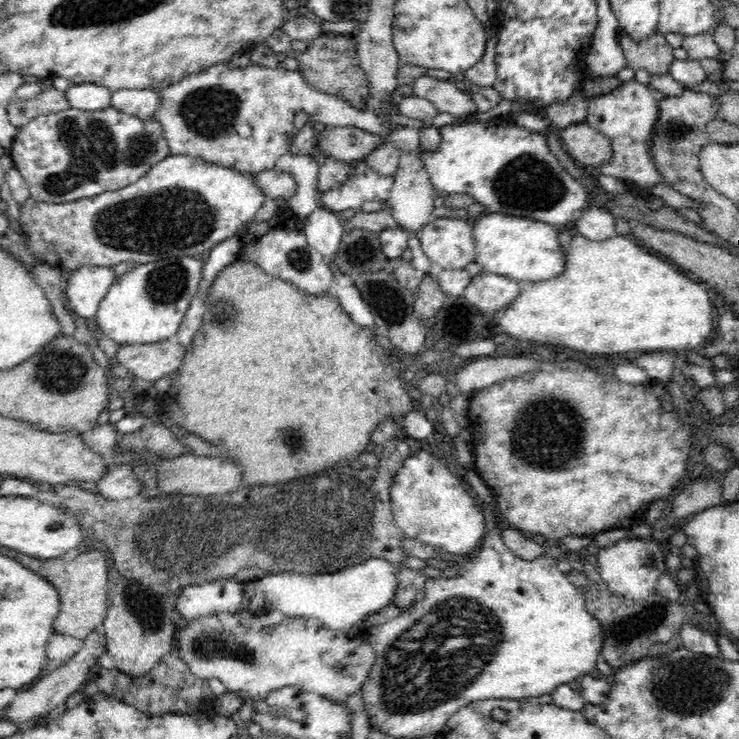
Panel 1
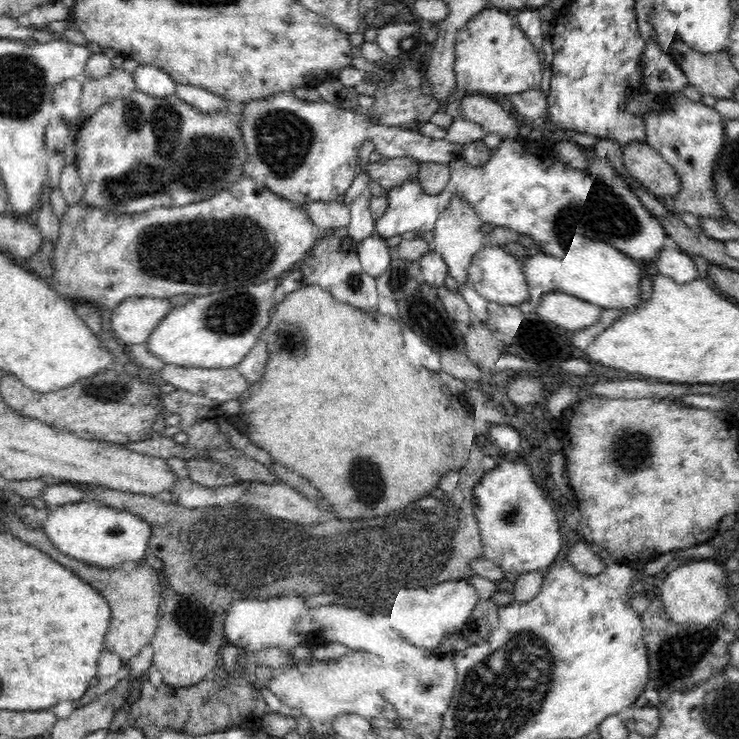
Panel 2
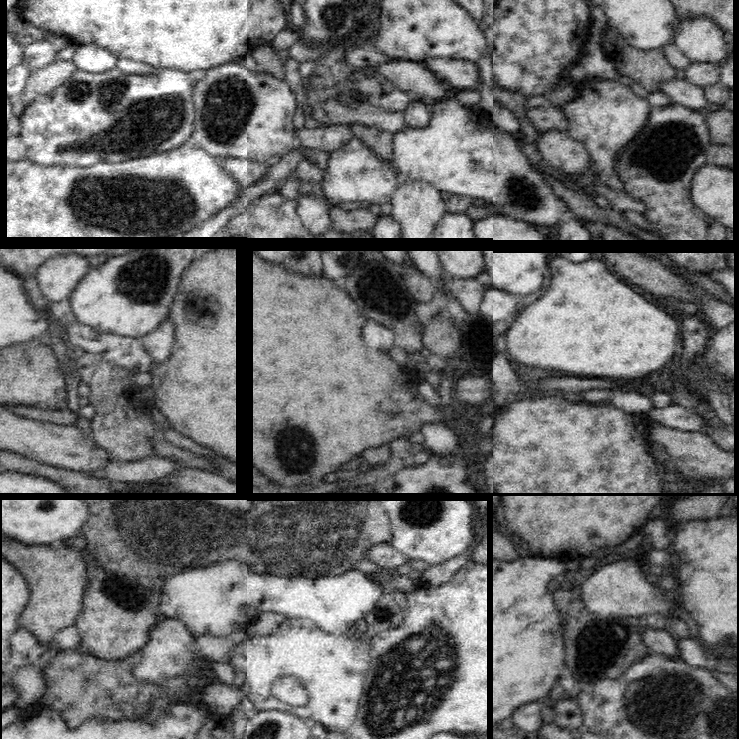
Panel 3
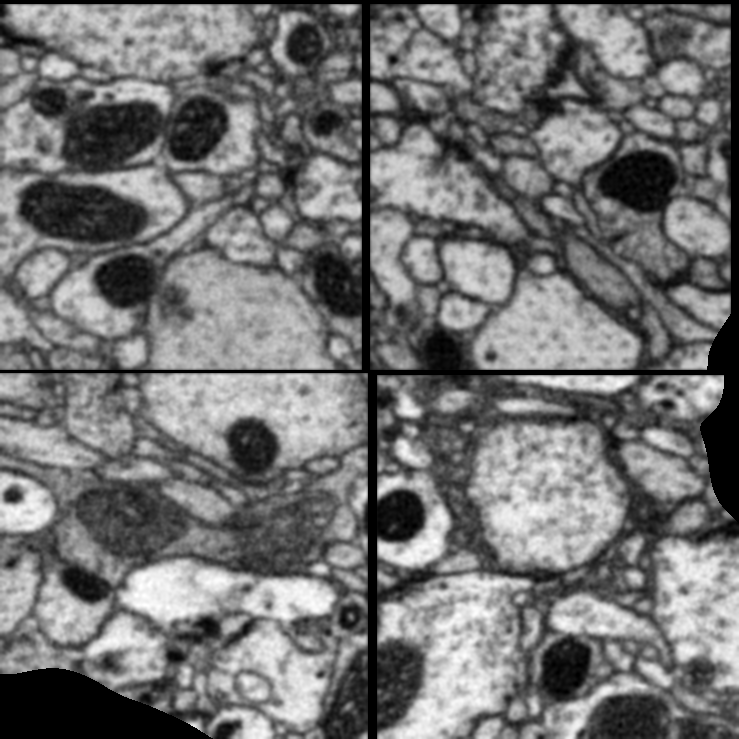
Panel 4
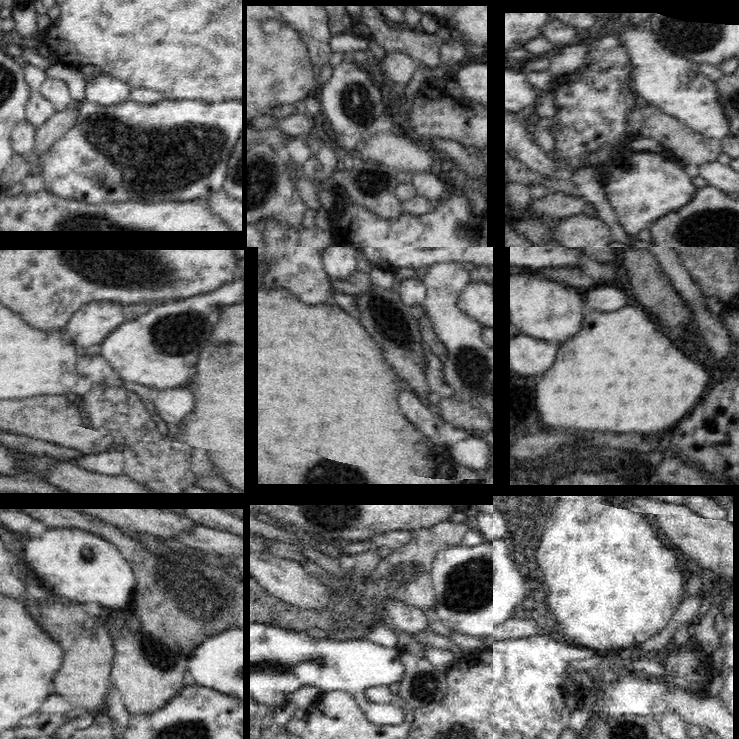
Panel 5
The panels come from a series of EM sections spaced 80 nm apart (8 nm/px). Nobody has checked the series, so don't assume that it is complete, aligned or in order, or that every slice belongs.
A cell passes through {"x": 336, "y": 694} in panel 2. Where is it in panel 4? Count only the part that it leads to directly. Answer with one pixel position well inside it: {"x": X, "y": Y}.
{"x": 299, "y": 681}

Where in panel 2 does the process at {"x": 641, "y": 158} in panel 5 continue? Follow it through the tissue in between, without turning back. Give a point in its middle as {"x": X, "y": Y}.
{"x": 687, "y": 135}

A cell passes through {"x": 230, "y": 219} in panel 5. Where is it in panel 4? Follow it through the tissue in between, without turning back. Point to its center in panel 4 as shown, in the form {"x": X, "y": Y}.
{"x": 203, "y": 187}

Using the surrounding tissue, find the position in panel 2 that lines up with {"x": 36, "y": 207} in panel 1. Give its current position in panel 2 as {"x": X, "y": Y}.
{"x": 86, "y": 222}

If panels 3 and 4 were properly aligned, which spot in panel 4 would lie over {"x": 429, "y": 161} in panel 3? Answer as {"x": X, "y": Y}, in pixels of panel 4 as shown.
{"x": 400, "y": 183}

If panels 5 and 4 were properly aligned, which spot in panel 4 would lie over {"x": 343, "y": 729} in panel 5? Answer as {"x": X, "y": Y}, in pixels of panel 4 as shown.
{"x": 272, "y": 659}

